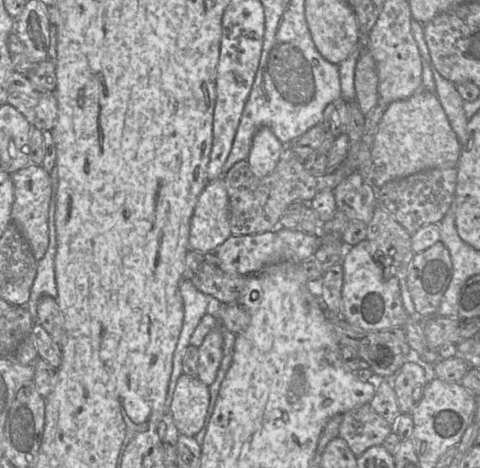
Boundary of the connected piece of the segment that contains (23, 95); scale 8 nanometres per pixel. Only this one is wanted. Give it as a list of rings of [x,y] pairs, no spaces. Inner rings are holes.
[[[15,70],[4,82],[7,103],[21,112],[32,128],[51,131],[58,117],[54,91],[39,90],[24,75]]]

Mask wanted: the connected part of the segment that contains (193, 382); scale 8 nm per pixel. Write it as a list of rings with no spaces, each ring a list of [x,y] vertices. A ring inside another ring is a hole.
[[[184,373],[179,376],[170,406],[170,413],[179,434],[194,437],[201,430],[209,400],[209,387],[196,376]]]

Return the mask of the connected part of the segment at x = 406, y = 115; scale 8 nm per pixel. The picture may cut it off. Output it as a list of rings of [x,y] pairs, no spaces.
[[[422,88],[411,97],[391,102],[386,107],[371,147],[371,184],[375,188],[380,188],[389,181],[424,170],[457,166],[460,153],[461,144],[450,126],[436,93]]]

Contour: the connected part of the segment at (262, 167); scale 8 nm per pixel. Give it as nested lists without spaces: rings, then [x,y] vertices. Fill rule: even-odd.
[[[262,127],[253,137],[247,161],[257,177],[265,177],[273,172],[286,150],[268,127]]]

